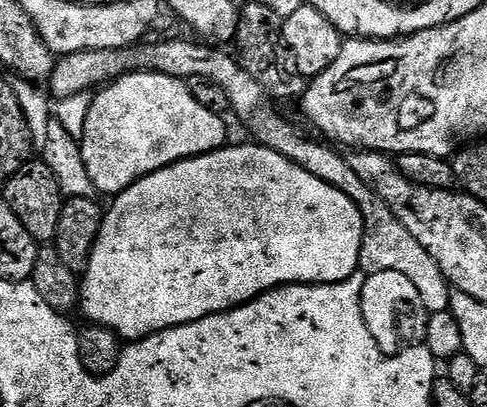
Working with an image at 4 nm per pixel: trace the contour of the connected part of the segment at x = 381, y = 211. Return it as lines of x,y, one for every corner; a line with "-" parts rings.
174,38
171,42
147,41
137,46
120,47
119,50
85,50
63,54
55,61
54,70
50,73
49,93
55,99
84,94
114,82
117,78
123,78
126,74
132,74
136,70
155,70
158,74
167,74
183,80
196,76
210,78
216,84
220,84
220,88
226,90
233,113
236,112
242,117
243,124
254,133
253,141
257,145
266,146
272,152
280,152
280,156
304,168
304,172
332,184
353,200
356,208
362,213
364,233
360,248
360,266
363,271
402,272
412,280
417,291
420,292
424,308
429,310
430,314
449,310
452,287
446,281
440,264
436,264
436,260
432,260
432,256
422,247
420,240
416,240
416,236
412,236
412,232
408,232
408,228
404,228
404,224
396,220
388,204
384,204
384,200
380,200
380,196
376,196
376,192
372,192
372,188
368,188
368,184
364,184
364,180
360,180
360,176
352,172
347,155
317,137
305,138
288,119
277,114
270,107
272,102
265,88
246,71
233,53
225,54
222,51
225,49
215,48
202,40
193,41
185,42
182,38

